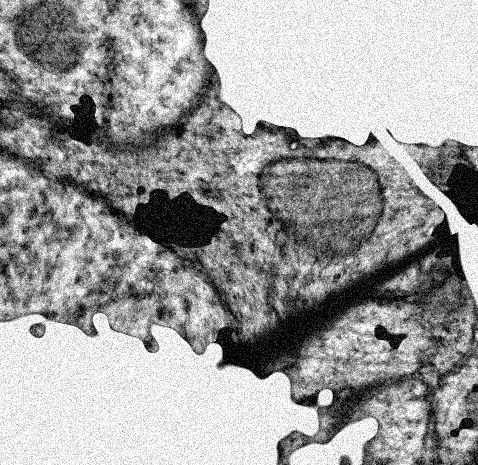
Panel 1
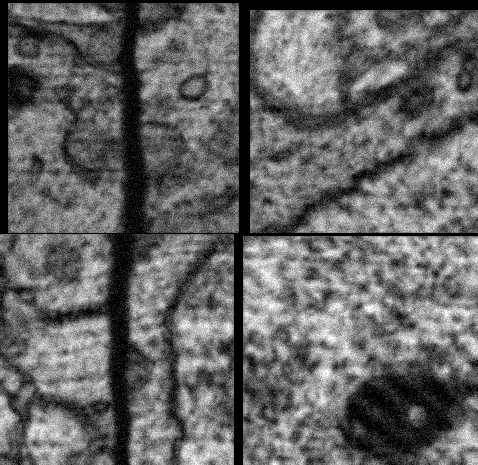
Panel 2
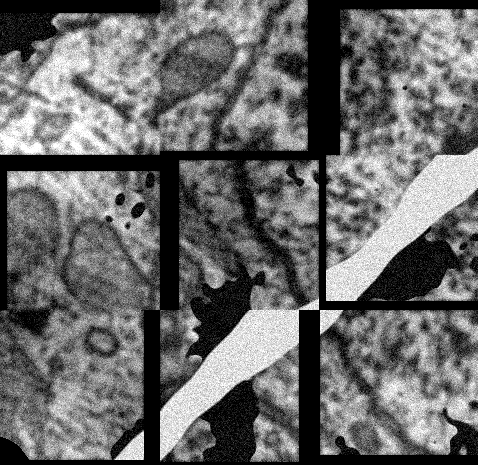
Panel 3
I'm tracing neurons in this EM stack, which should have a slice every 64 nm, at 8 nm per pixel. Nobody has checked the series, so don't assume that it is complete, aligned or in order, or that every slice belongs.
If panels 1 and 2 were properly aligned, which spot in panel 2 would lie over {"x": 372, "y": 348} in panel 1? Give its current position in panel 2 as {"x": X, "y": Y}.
{"x": 78, "y": 364}

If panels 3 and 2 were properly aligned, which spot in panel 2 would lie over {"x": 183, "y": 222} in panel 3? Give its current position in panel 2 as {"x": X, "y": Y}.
{"x": 166, "y": 218}

